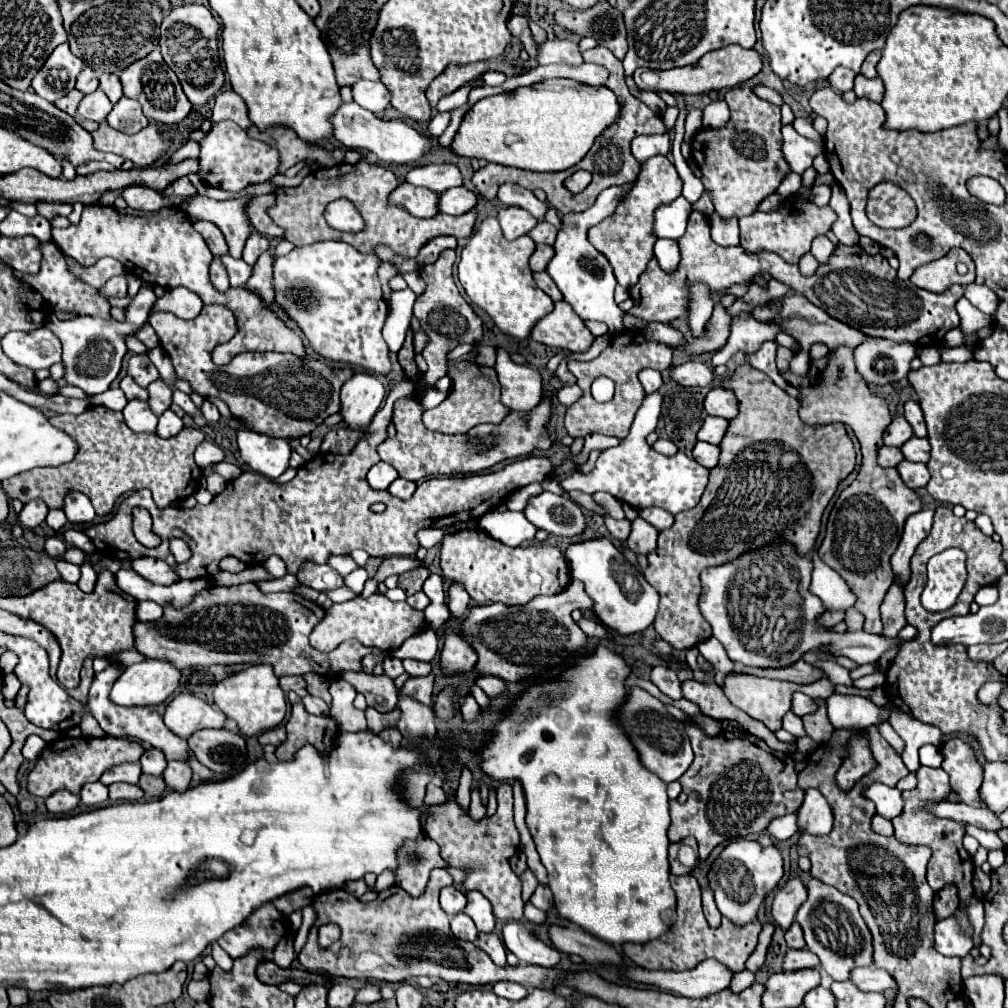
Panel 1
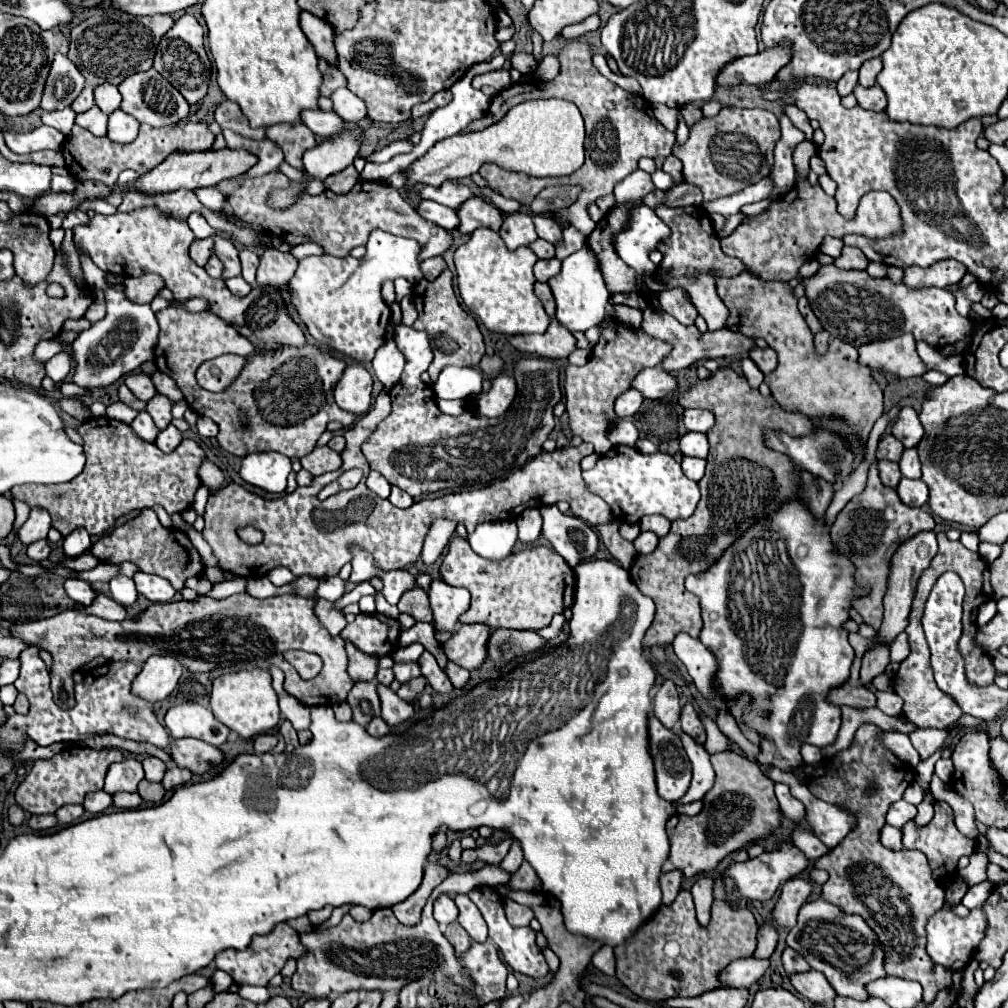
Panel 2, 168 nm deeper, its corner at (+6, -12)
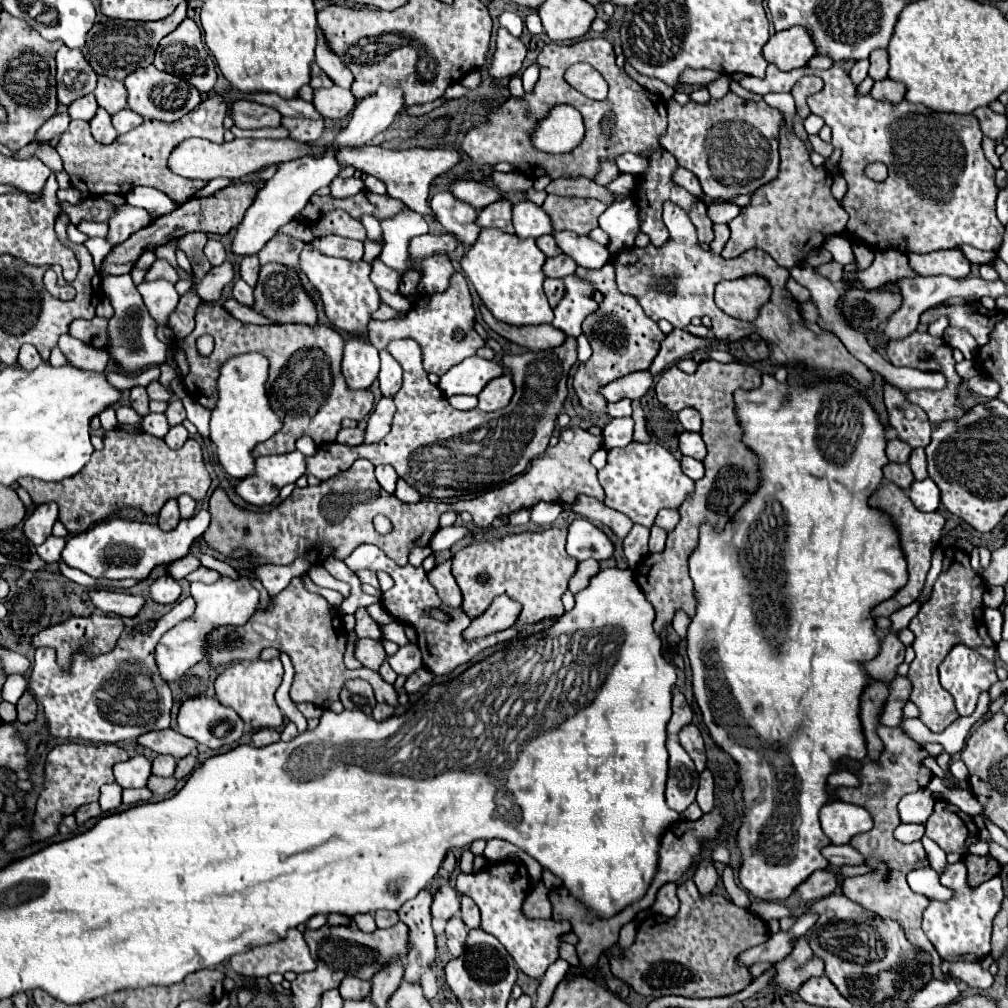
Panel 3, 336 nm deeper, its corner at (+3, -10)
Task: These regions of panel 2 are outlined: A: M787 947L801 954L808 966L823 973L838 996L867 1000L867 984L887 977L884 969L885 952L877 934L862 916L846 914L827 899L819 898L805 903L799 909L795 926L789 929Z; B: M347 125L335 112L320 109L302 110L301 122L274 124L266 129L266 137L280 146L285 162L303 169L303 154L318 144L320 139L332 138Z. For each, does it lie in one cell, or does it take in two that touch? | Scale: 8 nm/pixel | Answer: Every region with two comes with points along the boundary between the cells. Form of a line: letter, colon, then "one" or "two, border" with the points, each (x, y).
A: one
B: two, border (300, 122), (310, 130), (319, 139)

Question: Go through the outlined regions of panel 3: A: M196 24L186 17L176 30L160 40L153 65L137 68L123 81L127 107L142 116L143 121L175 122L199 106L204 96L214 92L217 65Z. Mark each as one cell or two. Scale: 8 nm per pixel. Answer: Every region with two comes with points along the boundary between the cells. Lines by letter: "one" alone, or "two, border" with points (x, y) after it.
A: two, border (152, 65), (186, 80), (203, 96)

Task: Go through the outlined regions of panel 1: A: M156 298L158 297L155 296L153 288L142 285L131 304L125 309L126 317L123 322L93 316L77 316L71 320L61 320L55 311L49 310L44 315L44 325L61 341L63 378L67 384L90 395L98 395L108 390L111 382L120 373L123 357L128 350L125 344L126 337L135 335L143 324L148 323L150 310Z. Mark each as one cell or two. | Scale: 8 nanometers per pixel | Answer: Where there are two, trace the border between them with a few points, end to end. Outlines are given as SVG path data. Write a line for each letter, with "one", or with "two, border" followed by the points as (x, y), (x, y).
A: one

